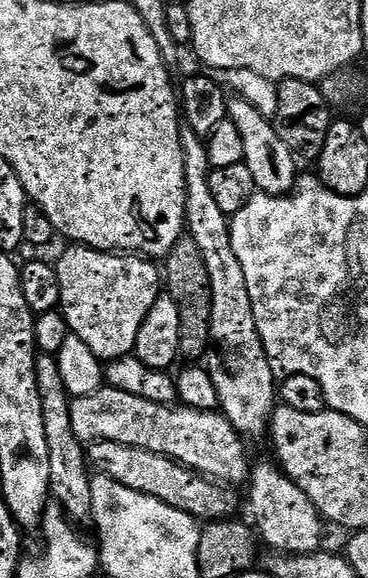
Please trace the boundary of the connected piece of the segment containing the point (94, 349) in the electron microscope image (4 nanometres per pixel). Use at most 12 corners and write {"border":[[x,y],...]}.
{"border":[[69,246],[56,261],[72,335],[134,355],[163,272],[140,254]]}

